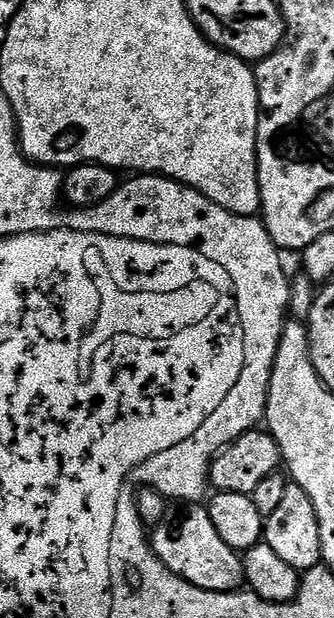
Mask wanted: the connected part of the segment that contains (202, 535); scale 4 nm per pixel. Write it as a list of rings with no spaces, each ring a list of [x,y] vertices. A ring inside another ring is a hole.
[[[180,504],[177,506],[180,507],[177,510],[175,507],[170,517],[163,518],[151,531],[152,551],[162,560],[162,564],[166,564],[166,568],[170,568],[170,572],[182,575],[185,580],[198,588],[223,594],[239,591],[245,585],[243,557],[237,551],[232,550],[230,544],[222,540],[222,536],[218,536],[218,532],[214,529],[214,520],[210,520],[208,511],[203,505]]]

